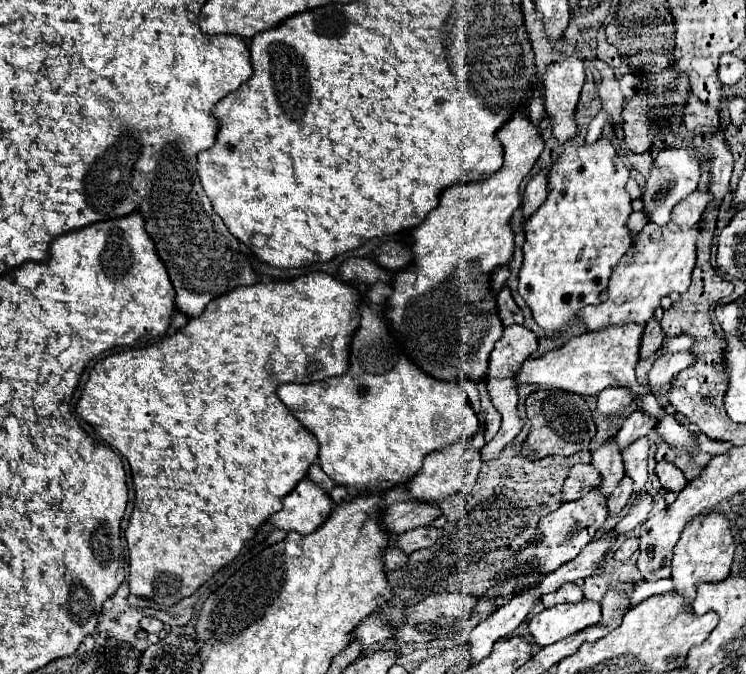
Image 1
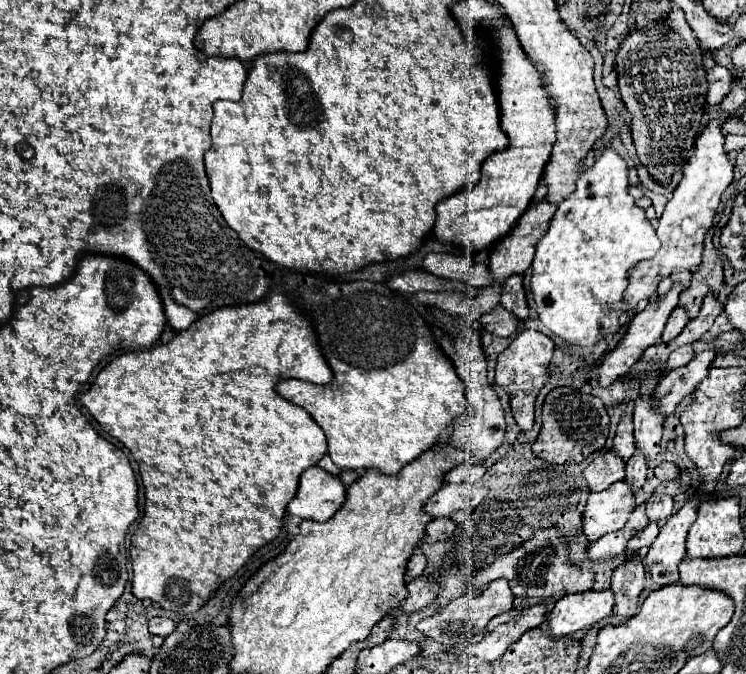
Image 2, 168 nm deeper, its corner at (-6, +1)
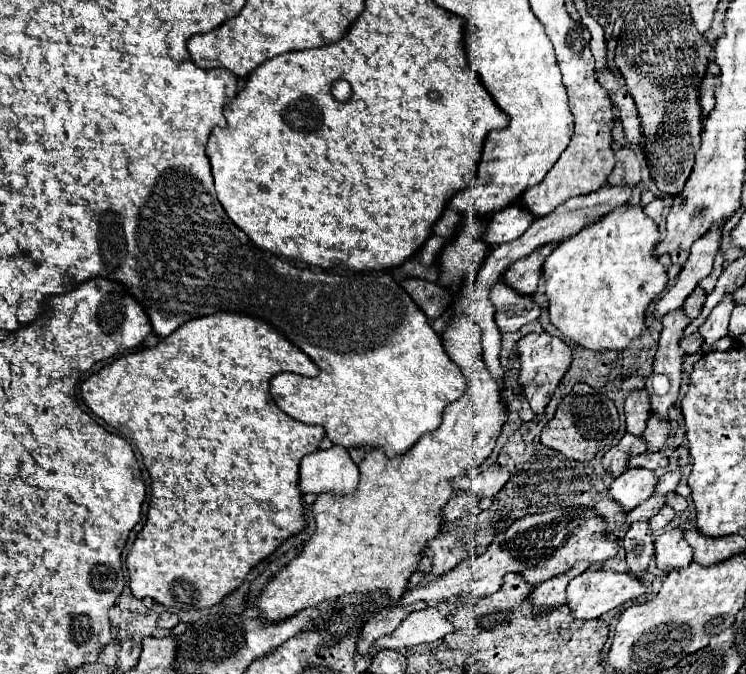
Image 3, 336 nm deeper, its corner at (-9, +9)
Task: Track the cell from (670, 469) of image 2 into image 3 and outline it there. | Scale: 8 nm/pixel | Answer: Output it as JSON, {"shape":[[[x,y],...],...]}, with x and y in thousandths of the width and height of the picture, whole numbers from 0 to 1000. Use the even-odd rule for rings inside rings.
{"shape":[[[865,671],[865,674],[857,674],[857,677],[846,680],[840,691],[843,694],[862,691],[862,694],[873,694],[873,697],[889,697],[894,688],[897,688],[897,682],[886,671]]]}

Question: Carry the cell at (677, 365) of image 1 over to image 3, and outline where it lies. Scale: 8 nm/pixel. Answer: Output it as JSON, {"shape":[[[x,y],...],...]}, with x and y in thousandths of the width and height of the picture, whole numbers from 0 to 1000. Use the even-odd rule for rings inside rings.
{"shape":[[[929,493],[929,496],[913,501],[913,516],[916,516],[921,525],[934,522],[934,519],[940,516],[940,510],[942,510],[942,499],[940,499],[937,493]]]}

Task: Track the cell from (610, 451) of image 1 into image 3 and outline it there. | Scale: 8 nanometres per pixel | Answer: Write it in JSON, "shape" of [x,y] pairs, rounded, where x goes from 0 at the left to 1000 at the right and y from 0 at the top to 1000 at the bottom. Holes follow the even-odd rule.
{"shape":[[[849,579],[838,593],[838,620],[840,620],[840,641],[859,647],[867,620],[873,617],[873,599],[865,579]]]}

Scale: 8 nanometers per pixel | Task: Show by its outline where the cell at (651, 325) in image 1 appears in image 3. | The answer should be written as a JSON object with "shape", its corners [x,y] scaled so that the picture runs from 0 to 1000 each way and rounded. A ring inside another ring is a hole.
{"shape":[[[934,424],[934,427],[929,430],[929,436],[918,445],[916,457],[918,457],[918,463],[921,463],[921,469],[924,469],[926,475],[932,475],[932,472],[940,466],[940,457],[942,457],[945,439],[948,439],[948,433],[945,433],[942,427],[937,427],[937,424]]]}

